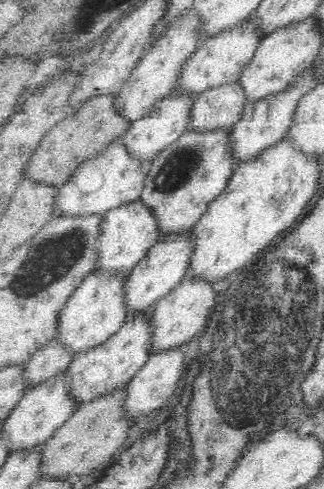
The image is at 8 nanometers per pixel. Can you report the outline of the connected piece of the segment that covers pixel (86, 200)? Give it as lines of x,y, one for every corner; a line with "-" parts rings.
119,140
112,141
101,154
81,162
73,174
56,187
53,215
67,219
103,215
119,205
139,199
143,181
147,177
146,169
144,163
131,159

